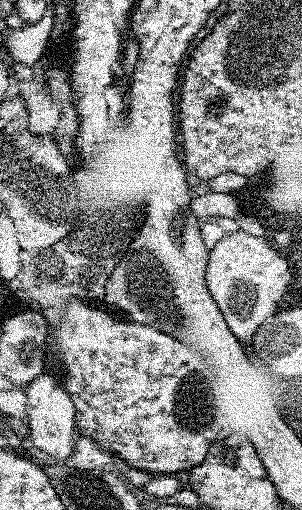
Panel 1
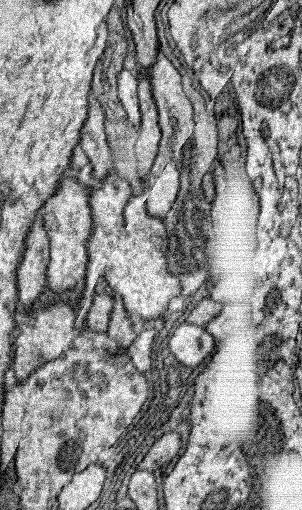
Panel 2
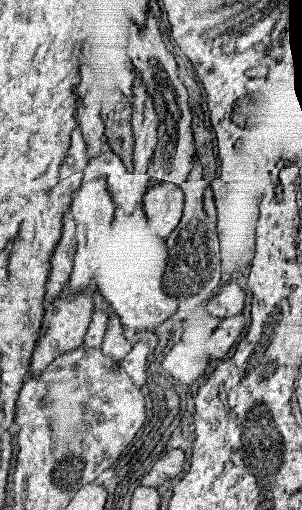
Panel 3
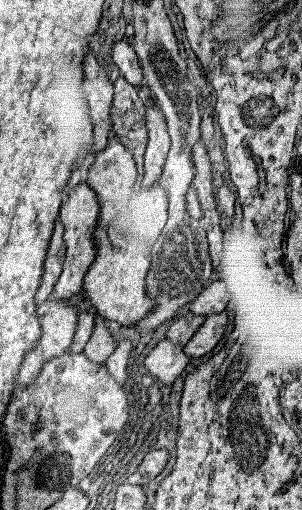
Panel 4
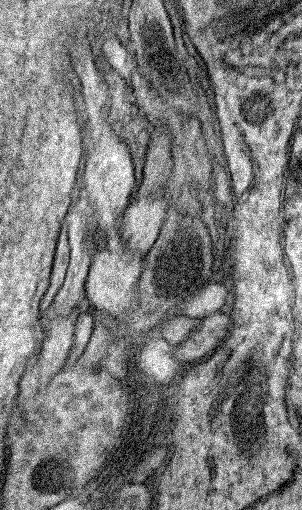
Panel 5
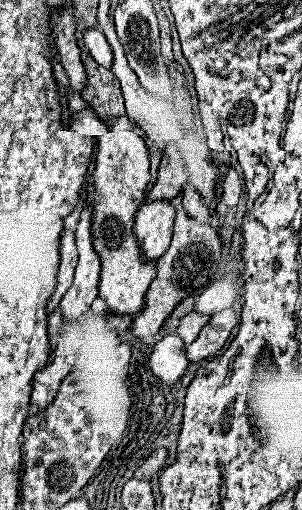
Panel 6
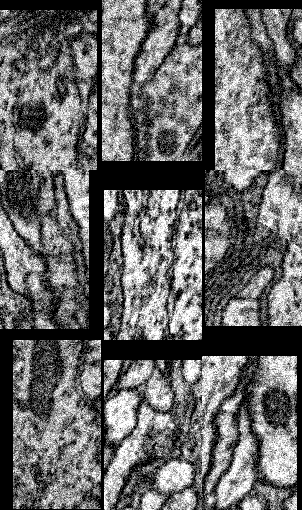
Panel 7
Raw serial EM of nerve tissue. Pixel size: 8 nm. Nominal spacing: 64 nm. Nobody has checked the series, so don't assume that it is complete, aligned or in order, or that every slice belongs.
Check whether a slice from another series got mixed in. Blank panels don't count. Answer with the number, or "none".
1

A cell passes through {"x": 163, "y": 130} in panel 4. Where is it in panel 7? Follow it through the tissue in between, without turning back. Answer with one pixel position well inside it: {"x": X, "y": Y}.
{"x": 143, "y": 366}

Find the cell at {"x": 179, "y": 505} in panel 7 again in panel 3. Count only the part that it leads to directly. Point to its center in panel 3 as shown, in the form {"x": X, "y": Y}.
{"x": 222, "y": 339}

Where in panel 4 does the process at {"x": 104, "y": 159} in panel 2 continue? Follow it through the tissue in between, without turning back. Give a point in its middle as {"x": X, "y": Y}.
{"x": 96, "y": 88}

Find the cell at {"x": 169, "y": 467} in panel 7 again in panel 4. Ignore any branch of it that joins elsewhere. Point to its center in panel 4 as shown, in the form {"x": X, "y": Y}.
{"x": 214, "y": 298}

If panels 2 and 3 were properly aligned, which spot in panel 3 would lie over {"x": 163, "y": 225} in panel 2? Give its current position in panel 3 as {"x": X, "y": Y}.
{"x": 167, "y": 242}

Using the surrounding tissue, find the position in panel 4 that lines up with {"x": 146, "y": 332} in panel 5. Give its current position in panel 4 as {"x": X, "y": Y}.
{"x": 148, "y": 333}

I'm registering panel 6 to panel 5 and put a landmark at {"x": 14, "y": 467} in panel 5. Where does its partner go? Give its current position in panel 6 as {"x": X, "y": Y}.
{"x": 29, "y": 466}

